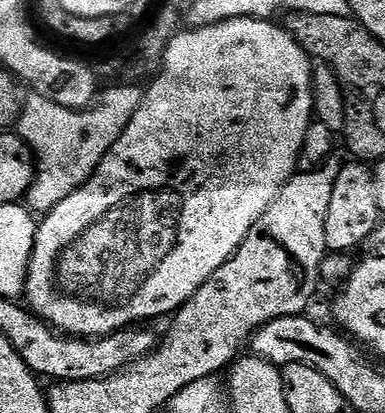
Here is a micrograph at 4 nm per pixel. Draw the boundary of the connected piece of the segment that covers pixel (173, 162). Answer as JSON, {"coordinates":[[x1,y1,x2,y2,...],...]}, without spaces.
{"coordinates":[[237,16,231,20,225,20,219,24,209,24,203,28,187,27,171,38,170,44,166,47,166,53,162,59,162,67,159,68,157,76,154,77,149,87,145,89,142,105,138,107,136,114,132,114,132,122,128,122,124,134,120,134,120,138,110,147,108,154,100,162,98,169,94,171,94,175,91,176,89,180,85,180,72,194,68,194,68,196,61,200,52,211,45,213,45,215,41,217,40,223,38,224,38,233,35,238,35,249,32,250,30,272,27,274,26,293,24,295,25,303,35,316,45,320,51,328,67,336,80,336,83,338,107,336,113,332,120,332,123,328,138,326,143,322,150,322,146,320,154,320,157,316,167,315,166,317,169,317,171,314,177,312,183,304,186,304,188,298,192,298,192,294,196,294,196,290,200,290,200,286,204,286,204,282,208,282,208,278,212,278,212,274,216,274,216,270,220,270,220,266,224,266,224,262,230,260,230,257,234,255,234,251,244,242,244,238,248,238,252,226,262,217,264,210,268,210,268,206,272,206,272,202,280,194,280,190,286,185,286,181,289,180,291,176,295,175,298,167,300,146,304,142,304,134,308,130,310,123,312,123,312,117,314,116,314,74,312,71,312,57,299,46,293,34,286,31,281,23,274,23,278,22,270,18]]}

